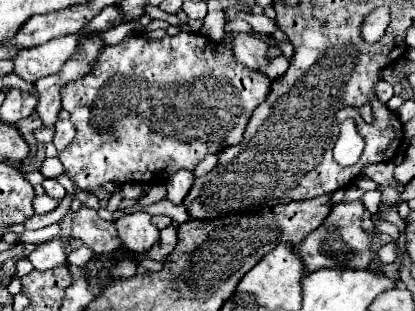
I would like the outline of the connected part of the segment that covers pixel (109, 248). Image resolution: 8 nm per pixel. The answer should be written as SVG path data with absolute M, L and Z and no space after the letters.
M84 204L78 212L74 212L72 238L80 238L96 254L108 254L122 246L116 226L112 222L102 220L96 210L86 208Z

